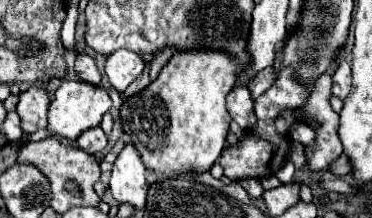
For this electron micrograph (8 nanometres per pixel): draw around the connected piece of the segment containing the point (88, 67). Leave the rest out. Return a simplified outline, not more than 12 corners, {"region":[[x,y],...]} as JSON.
{"region":[[77,54],[75,72],[83,82],[101,82],[95,60]]}

